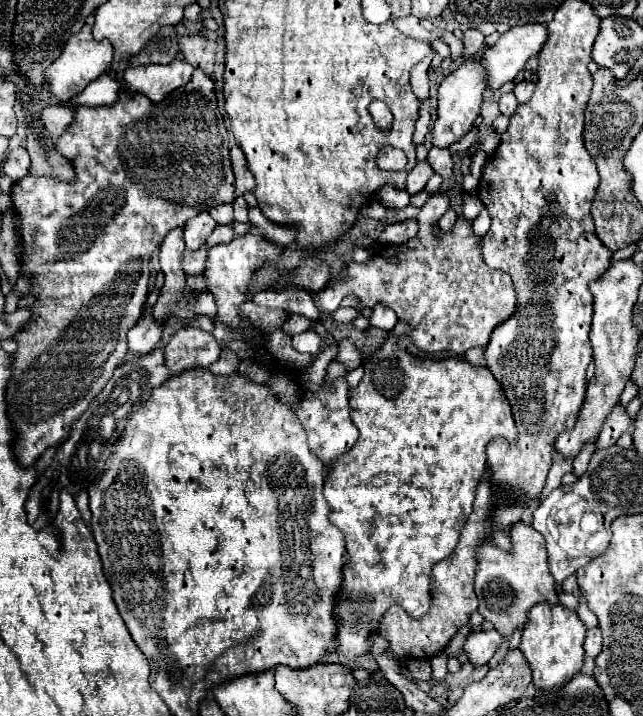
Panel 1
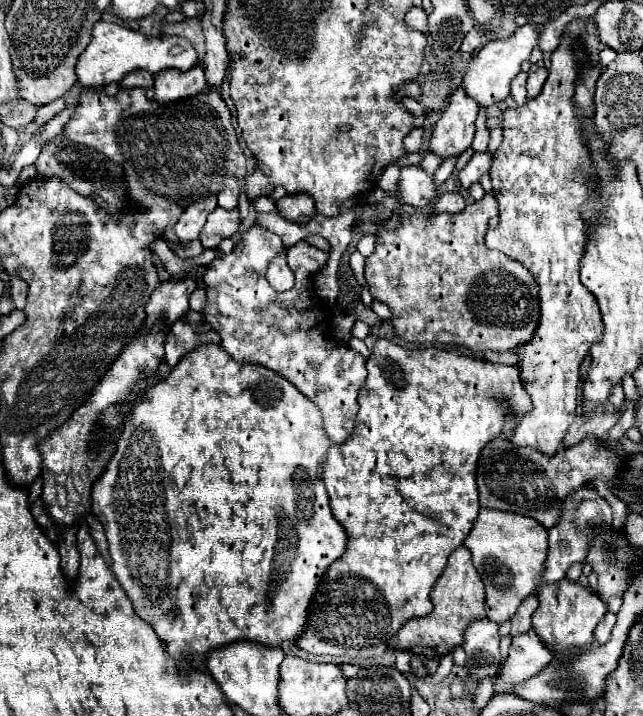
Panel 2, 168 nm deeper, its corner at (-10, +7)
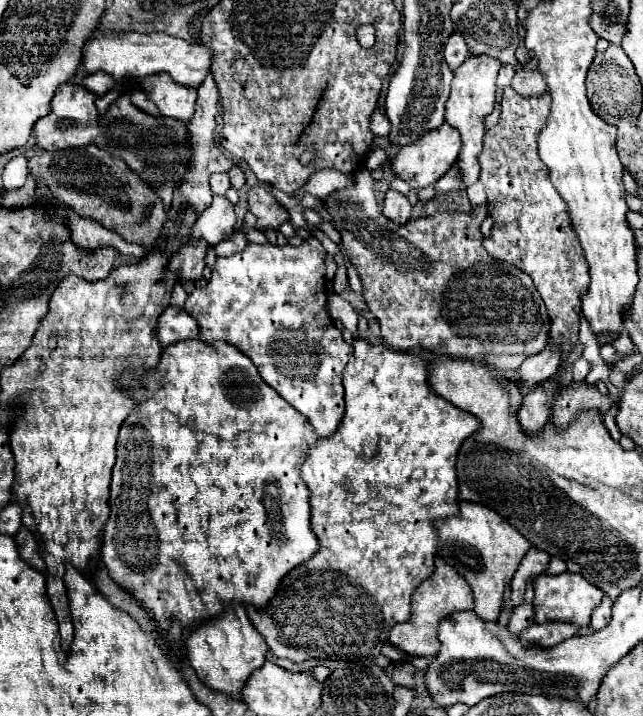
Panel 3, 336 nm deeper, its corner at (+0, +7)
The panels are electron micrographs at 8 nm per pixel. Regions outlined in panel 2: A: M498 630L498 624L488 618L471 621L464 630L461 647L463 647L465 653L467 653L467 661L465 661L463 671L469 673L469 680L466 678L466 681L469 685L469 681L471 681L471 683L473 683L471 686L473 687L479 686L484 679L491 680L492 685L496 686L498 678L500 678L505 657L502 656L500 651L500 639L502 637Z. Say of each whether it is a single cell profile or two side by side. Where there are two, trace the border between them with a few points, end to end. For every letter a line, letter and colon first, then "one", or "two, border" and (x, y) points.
A: one

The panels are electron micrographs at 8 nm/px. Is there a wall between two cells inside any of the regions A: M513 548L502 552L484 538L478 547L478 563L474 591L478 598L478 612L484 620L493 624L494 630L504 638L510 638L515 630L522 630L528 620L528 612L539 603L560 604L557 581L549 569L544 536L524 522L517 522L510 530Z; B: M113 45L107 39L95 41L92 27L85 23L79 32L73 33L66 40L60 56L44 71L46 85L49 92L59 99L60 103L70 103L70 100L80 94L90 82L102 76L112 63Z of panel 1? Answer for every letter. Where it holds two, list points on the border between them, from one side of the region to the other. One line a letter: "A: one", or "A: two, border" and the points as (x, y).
A: one
B: one

